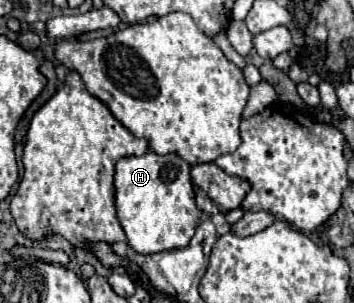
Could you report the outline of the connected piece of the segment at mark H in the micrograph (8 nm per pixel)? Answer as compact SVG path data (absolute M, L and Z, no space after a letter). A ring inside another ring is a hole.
M146 152L144 156L118 160L114 172L114 206L128 244L138 254L156 254L188 246L200 218L200 210L194 202L190 164L178 154L160 156Z

